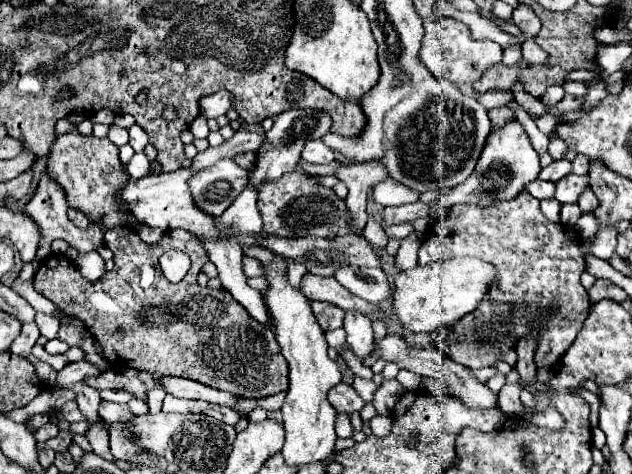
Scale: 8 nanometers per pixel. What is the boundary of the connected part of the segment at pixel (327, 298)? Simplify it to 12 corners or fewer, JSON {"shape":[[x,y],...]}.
{"shape":[[333,276],[301,278],[307,300],[375,316],[375,304],[345,290]]}

